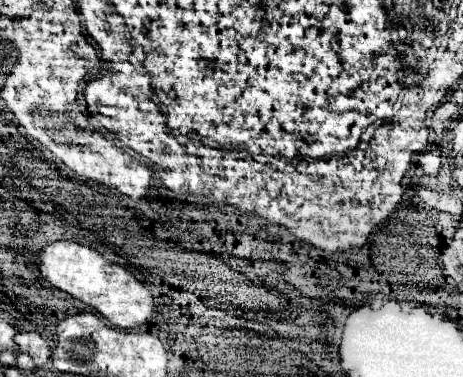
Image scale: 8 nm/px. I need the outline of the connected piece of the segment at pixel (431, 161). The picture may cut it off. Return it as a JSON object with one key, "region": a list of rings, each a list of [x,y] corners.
{"region":[[[436,151],[422,153],[418,157],[418,163],[422,165],[422,169],[424,169],[426,175],[436,175],[440,171],[440,153],[436,153]]]}

